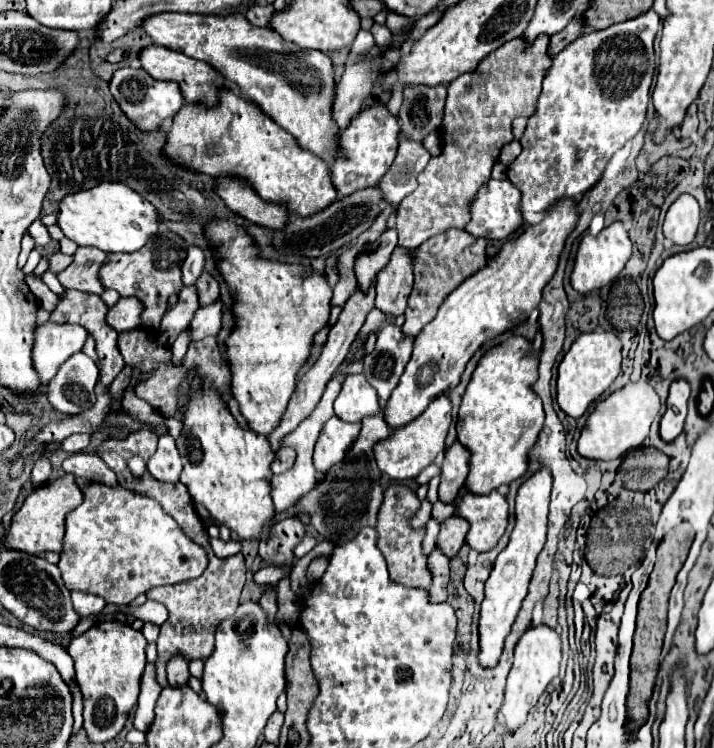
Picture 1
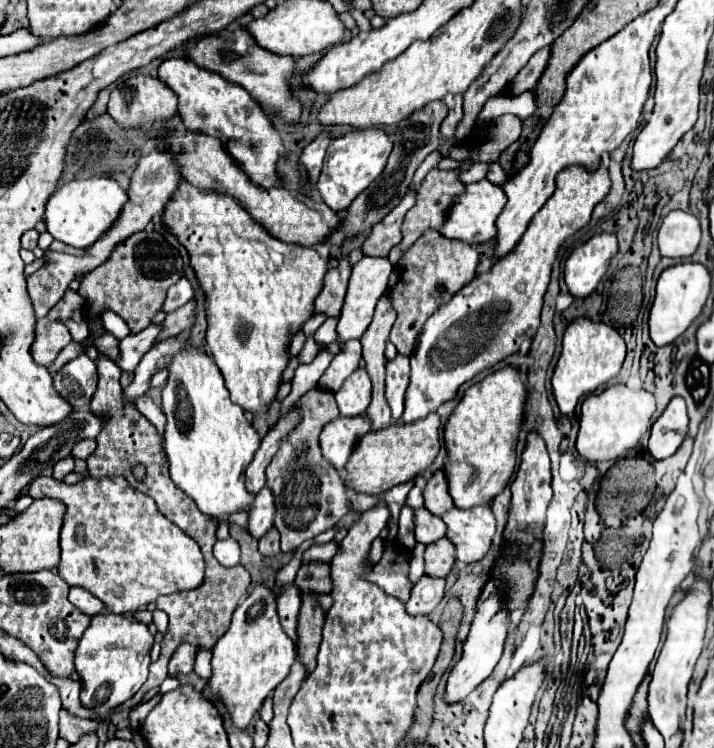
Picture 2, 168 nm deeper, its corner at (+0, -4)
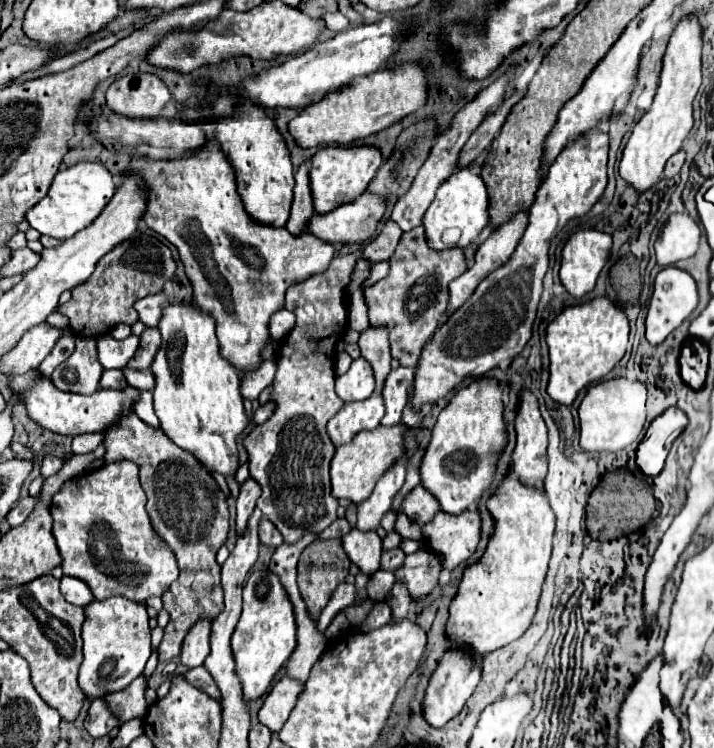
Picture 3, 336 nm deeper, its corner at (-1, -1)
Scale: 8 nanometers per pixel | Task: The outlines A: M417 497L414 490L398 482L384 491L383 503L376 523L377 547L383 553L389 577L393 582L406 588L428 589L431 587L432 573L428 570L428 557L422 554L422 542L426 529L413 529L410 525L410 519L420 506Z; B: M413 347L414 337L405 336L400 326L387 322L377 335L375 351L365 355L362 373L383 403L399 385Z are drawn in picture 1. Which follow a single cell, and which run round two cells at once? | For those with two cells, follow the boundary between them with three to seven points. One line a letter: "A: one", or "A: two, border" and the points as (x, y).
A: one
B: one

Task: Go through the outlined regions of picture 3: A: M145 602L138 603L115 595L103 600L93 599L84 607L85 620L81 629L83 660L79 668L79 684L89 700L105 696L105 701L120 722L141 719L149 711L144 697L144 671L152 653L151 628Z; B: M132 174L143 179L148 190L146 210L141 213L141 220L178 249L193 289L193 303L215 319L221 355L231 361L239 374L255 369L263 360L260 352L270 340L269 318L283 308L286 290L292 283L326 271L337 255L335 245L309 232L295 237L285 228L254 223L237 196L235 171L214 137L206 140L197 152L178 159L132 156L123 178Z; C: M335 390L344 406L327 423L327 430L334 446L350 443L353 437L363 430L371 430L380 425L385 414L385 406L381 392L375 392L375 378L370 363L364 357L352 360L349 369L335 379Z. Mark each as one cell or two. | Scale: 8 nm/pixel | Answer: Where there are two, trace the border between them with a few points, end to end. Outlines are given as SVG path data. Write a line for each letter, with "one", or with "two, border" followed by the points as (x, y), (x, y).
A: two, border (142, 675), (140, 674), (134, 678), (123, 689), (108, 693), (105, 696)
B: one
C: two, border (374, 392), (362, 400), (345, 402)

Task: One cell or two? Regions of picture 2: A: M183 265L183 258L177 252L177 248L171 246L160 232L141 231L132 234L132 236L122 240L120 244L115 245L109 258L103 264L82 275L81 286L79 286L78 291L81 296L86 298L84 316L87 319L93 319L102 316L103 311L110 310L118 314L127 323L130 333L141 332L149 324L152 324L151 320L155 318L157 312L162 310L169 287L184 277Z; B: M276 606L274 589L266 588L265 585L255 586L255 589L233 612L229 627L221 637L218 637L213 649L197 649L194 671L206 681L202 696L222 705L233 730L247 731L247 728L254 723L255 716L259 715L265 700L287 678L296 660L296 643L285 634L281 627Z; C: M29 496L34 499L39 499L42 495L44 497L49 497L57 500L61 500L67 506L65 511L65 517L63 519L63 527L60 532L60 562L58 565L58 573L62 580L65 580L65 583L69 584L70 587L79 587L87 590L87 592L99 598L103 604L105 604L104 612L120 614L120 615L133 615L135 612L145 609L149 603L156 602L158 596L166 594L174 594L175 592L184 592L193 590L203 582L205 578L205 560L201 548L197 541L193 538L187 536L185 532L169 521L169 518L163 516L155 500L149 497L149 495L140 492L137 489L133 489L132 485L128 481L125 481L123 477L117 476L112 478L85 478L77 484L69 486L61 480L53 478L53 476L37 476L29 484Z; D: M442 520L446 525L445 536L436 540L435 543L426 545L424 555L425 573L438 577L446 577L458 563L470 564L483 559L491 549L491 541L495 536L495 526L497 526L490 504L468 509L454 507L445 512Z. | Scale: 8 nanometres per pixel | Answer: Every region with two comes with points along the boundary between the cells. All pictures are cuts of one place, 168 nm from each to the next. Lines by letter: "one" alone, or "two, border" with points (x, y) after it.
A: one
B: two, border (211, 649), (209, 660), (211, 671), (205, 680)
C: one
D: two, border (444, 536), (453, 544), (455, 559), (458, 562)

